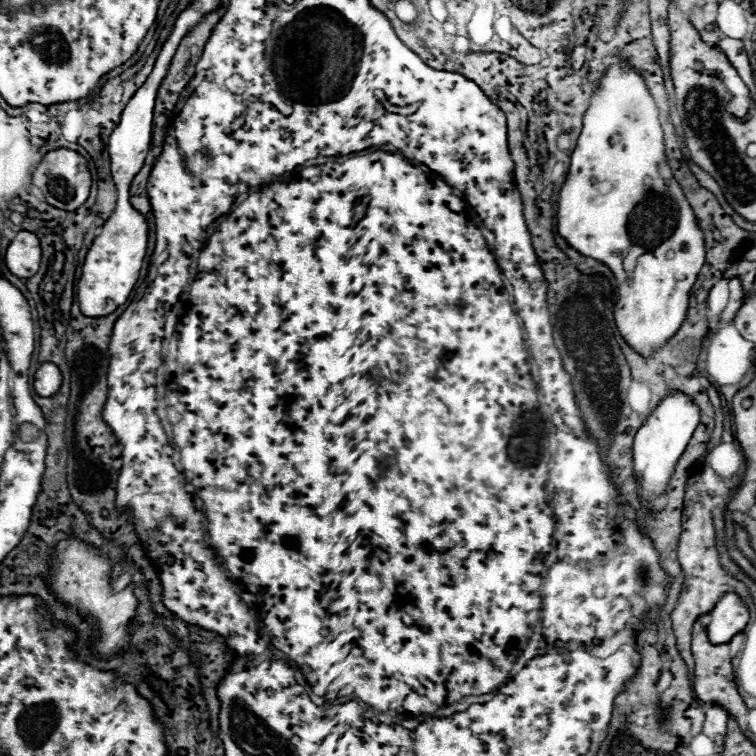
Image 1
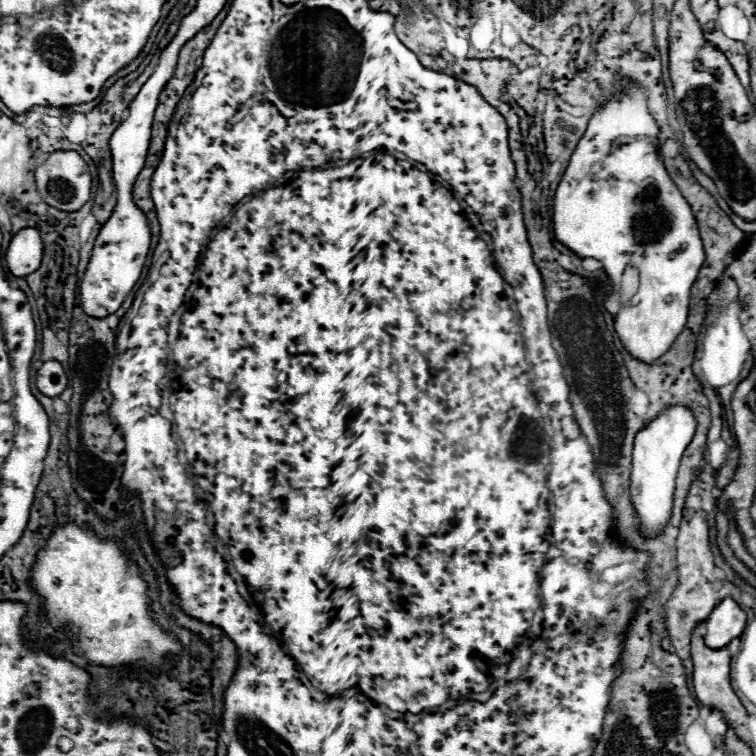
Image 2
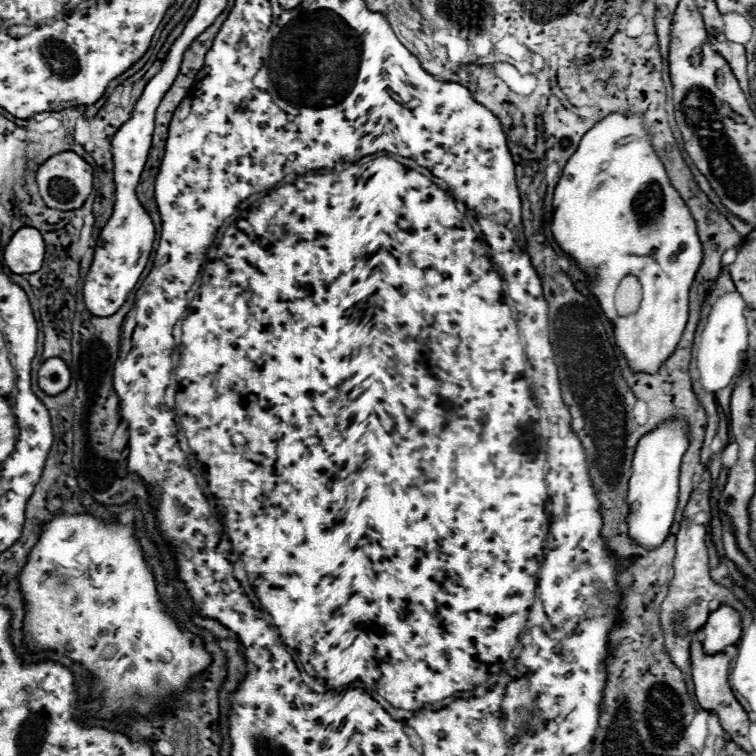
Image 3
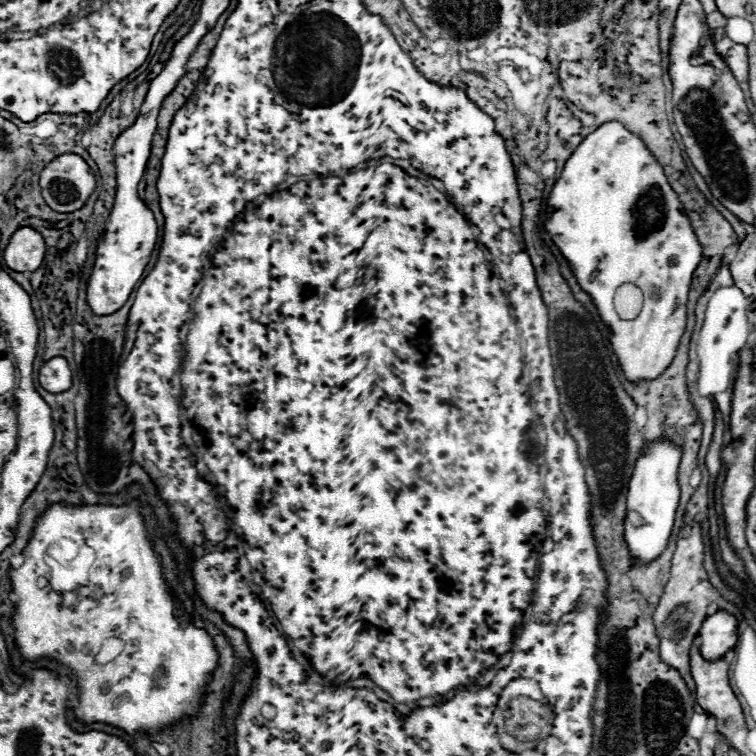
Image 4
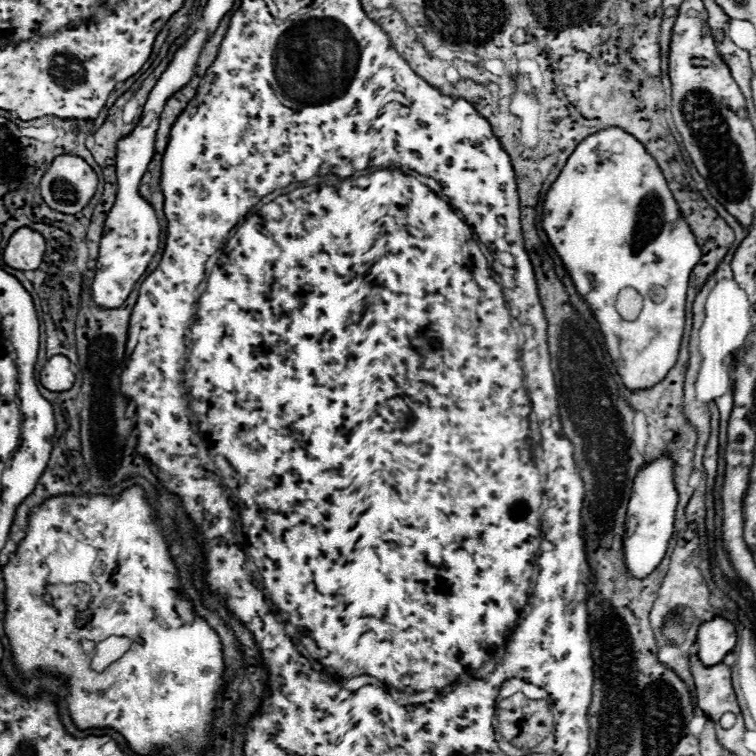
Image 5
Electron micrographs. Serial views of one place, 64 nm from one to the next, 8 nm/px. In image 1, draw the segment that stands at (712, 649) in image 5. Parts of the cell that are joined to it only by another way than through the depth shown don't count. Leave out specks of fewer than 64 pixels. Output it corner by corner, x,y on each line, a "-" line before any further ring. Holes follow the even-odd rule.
728,592
710,612
712,620
708,624
708,640
712,644
728,644
736,634
740,634
748,624
748,608
738,598
738,594

